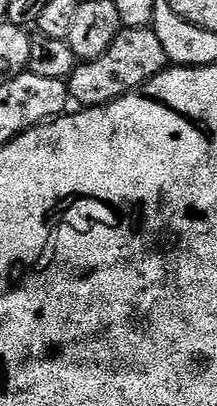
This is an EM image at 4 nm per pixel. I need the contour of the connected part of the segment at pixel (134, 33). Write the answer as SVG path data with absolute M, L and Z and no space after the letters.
M127 27L108 45L108 53L104 57L96 57L96 61L79 62L70 74L68 86L71 100L83 108L102 107L106 103L116 101L129 95L145 85L149 79L165 71L168 60L160 38L150 27Z

